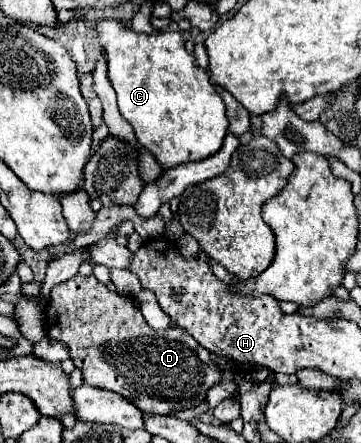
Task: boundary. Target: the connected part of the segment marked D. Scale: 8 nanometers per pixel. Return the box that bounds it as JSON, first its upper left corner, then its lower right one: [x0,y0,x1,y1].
[47,275,221,415]

